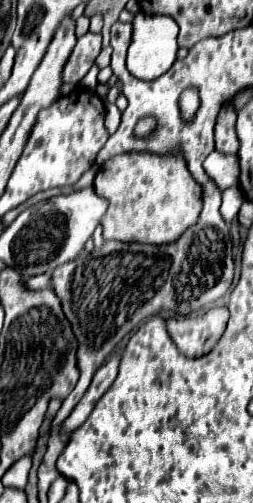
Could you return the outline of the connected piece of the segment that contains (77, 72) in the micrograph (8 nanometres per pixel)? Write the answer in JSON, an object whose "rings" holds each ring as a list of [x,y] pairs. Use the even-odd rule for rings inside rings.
{"rings":[[[85,33],[77,39],[77,45],[63,69],[63,81],[77,85],[85,73],[95,63],[95,57],[101,51],[101,33]]]}

